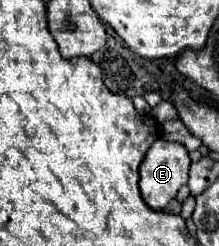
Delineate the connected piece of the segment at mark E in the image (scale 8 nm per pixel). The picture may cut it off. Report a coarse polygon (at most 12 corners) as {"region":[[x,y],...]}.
{"region":[[156,139],[140,165],[142,199],[164,209],[188,181],[182,143]]}

